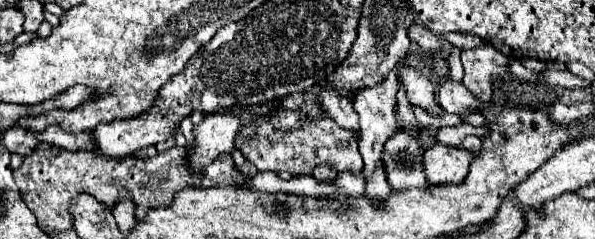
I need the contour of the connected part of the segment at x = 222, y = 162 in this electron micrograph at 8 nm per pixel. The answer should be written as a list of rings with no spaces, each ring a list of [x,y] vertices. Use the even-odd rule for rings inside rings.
[[[220,155],[212,165],[204,169],[204,177],[212,179],[214,185],[242,185],[244,175],[236,169],[232,155]]]

